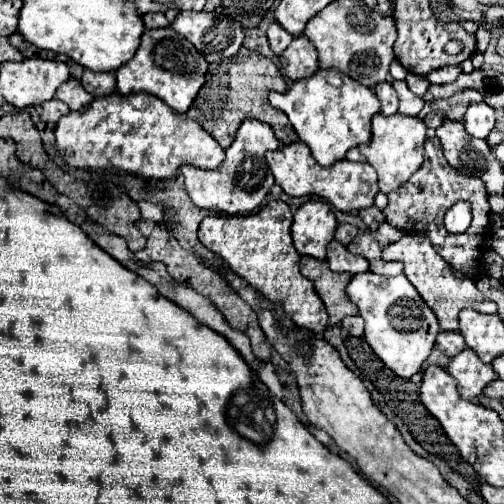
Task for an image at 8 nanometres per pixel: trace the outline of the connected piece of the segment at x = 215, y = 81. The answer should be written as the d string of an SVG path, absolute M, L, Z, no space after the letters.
M240 48L240 52L232 58L224 58L218 62L212 62L208 66L206 82L200 88L196 100L192 102L192 108L186 112L188 118L194 118L200 126L204 126L222 148L228 148L234 140L234 134L244 118L256 118L272 126L276 138L280 144L292 144L298 140L288 116L284 112L272 108L268 104L268 92L284 92L286 82L280 74L280 70L274 66L274 62L258 52L252 52L248 48Z

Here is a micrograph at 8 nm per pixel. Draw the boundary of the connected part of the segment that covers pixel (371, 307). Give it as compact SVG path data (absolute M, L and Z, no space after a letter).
M374 272L356 274L346 286L348 298L358 306L360 316L366 322L364 338L380 360L400 378L412 378L420 372L424 360L430 356L436 334L440 332L438 318L408 282L404 274L386 278Z

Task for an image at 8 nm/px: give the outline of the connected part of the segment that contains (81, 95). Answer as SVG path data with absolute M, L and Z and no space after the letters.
M70 78L70 80L66 80L66 82L58 88L56 98L62 100L62 102L66 102L66 104L70 106L70 110L82 110L82 108L86 108L86 106L92 102L94 96L84 90L84 86L82 86L80 80Z

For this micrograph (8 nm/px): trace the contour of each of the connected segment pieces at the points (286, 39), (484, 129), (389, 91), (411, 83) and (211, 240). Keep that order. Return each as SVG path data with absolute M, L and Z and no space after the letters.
M272 22L268 28L268 42L270 42L272 52L276 56L280 56L280 52L292 42L292 34L288 34L284 28L280 28L278 22Z
M486 102L470 104L464 114L464 126L468 128L468 134L476 138L488 138L490 130L494 128L494 122L494 108Z
M384 82L384 84L378 84L374 88L374 92L376 92L376 96L378 96L380 104L382 104L382 114L392 116L398 110L398 96L396 96L394 88L388 82Z
M412 74L406 76L406 84L408 84L408 88L410 88L416 96L422 96L422 94L428 90L428 86L430 86L430 82L428 82L426 78L418 78L418 76L412 76Z
M272 200L254 214L246 216L206 216L198 228L198 240L224 260L224 264L246 280L254 290L264 294L272 304L280 304L292 322L312 332L324 332L328 314L312 282L298 270L300 254L290 238L292 210L282 200Z

